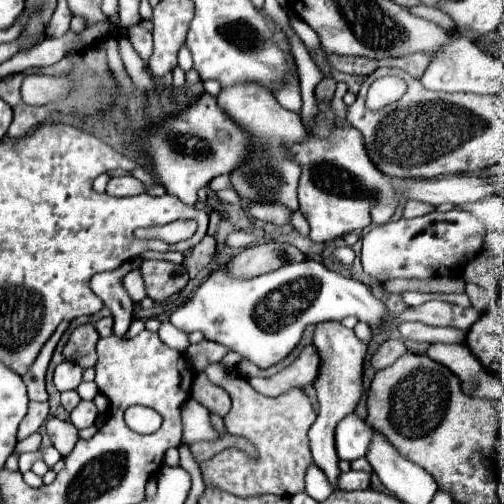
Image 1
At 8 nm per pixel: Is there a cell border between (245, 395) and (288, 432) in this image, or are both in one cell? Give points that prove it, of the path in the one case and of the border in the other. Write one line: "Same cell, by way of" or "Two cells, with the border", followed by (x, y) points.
Same cell, by way of (268, 420)

